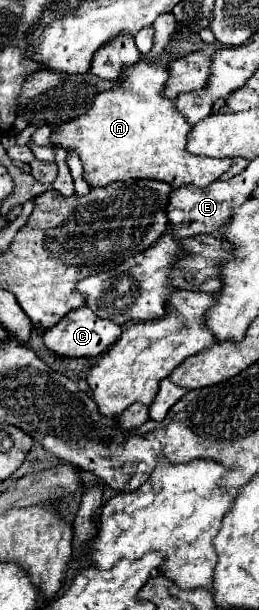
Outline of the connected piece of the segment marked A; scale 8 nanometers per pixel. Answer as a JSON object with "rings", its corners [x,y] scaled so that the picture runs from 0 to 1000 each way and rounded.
{"rings":[[[541,97],[533,103],[479,110],[463,116],[456,143],[378,152],[355,175],[324,189],[232,205],[193,221],[201,241],[286,248],[309,257],[324,270],[324,297],[347,307],[409,307],[417,300],[494,297],[494,293],[602,293],[602,297],[633,297],[664,303],[672,310],[703,303],[757,303],[757,307],[811,303],[865,280],[880,280],[880,274],[896,270],[896,261],[811,261],[811,257],[772,257],[718,248],[718,225],[741,208],[680,182],[672,166],[625,156],[641,133],[649,133],[649,113],[602,100]]]}

